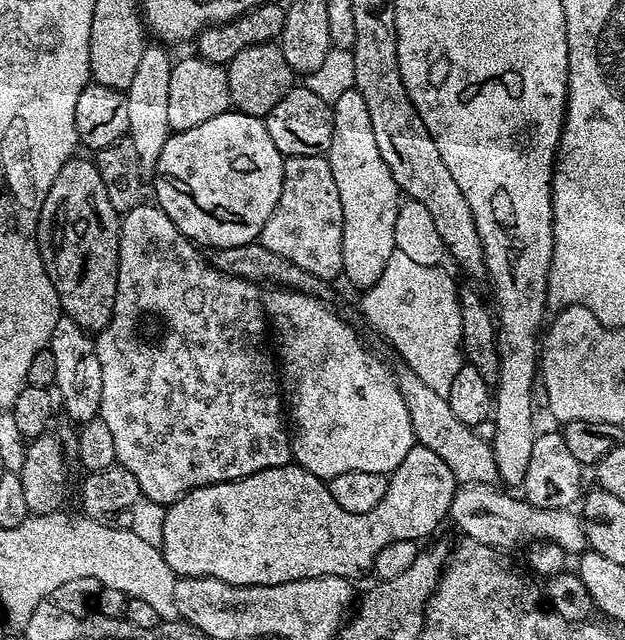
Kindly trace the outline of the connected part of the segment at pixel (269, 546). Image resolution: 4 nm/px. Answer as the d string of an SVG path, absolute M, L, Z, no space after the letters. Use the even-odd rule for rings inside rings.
M418 444L409 452L409 456L405 456L405 460L401 460L398 468L389 475L387 491L381 500L381 504L377 504L377 508L373 508L373 512L365 512L364 514L345 512L345 508L341 508L341 504L337 504L337 500L333 500L333 496L327 491L327 482L322 478L313 476L313 472L305 472L305 468L294 464L278 466L277 468L265 468L261 472L253 472L253 476L238 478L236 482L198 486L196 490L188 490L187 493L182 494L179 499L167 507L165 536L161 549L169 568L179 578L216 578L225 584L233 584L234 586L285 584L293 580L320 578L321 576L341 576L342 578L354 579L355 574L363 574L366 570L368 573L374 567L377 552L381 552L381 548L385 548L385 544L393 544L402 538L424 540L423 538L429 537L442 524L443 518L445 522L445 519L450 515L451 501L456 489L457 483L448 465L435 452L431 452L429 448Z

